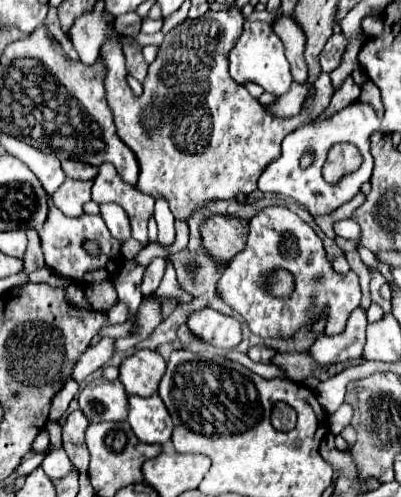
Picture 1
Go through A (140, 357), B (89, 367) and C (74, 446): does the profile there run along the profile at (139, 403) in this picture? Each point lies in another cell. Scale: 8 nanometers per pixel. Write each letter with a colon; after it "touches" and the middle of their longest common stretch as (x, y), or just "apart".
A: touches (142, 395)
B: apart
C: apart

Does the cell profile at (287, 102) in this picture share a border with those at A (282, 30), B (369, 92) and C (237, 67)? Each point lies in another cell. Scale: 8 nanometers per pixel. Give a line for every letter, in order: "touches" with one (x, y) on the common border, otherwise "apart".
A: touches (300, 83)
B: apart
C: touches (286, 90)

